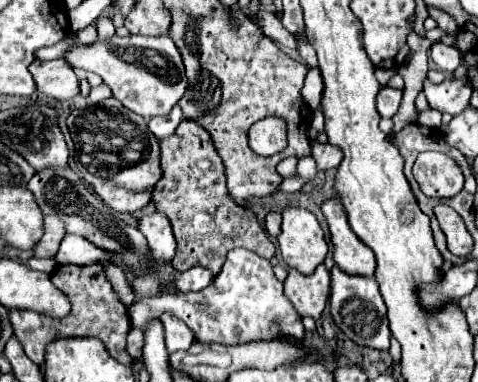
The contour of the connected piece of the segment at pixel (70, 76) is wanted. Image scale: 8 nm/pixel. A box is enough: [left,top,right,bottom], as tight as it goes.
[30,59,78,101]

